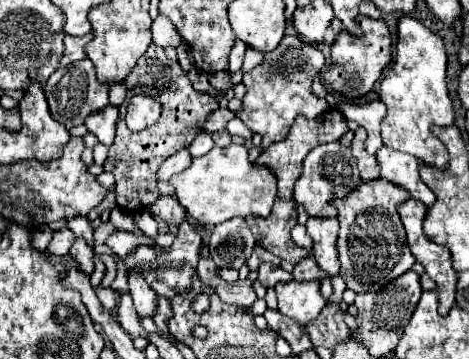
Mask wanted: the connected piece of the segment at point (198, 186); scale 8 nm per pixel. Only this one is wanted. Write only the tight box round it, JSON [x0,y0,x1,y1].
[170,145,276,225]

